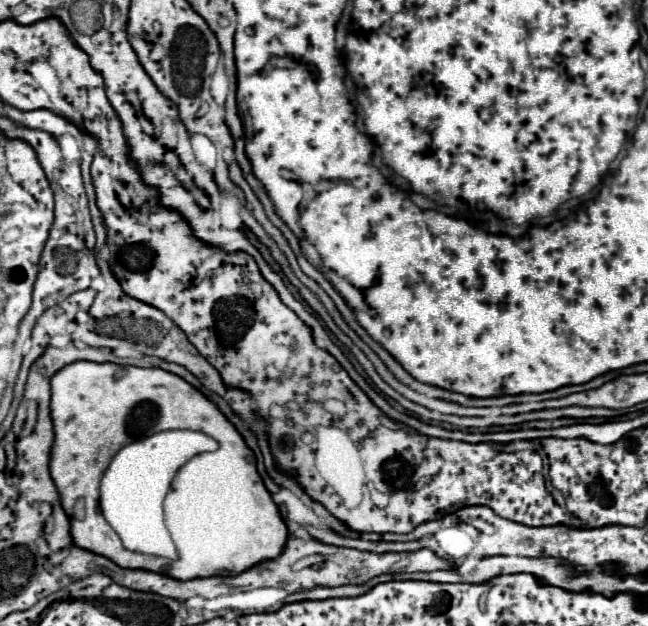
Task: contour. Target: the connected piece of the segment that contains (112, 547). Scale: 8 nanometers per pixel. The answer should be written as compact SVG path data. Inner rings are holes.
M80 360L56 372L50 380L50 386L52 386L50 414L54 422L54 434L56 434L54 446L52 446L52 458L50 458L50 474L60 492L64 510L70 512L72 538L76 546L90 550L94 554L106 556L108 560L116 562L122 568L162 572L164 576L170 576L176 580L240 574L260 562L274 560L284 552L284 546L288 540L288 528L284 524L284 518L278 506L272 500L272 494L266 490L256 470L254 452L246 446L236 426L220 412L220 408L214 402L210 402L192 384L188 384L180 376L170 374L162 368L136 368L136 366L124 368L124 366L110 364L110 362L96 364L96 362ZM176 428L204 432L212 436L220 444L220 448L216 452L198 454L196 458L192 458L192 462L186 462L178 470L166 494L163 504L165 524L179 555L178 560L174 562L166 558L156 558L156 556L146 556L146 554L124 550L118 534L108 526L108 522L104 520L98 508L98 488L100 488L100 478L104 476L104 470L108 468L108 462L114 458L114 454L120 448L124 448L128 442L146 438L148 434L154 434L160 430L176 430ZM76 504L84 506L84 520L78 520L72 516Z

